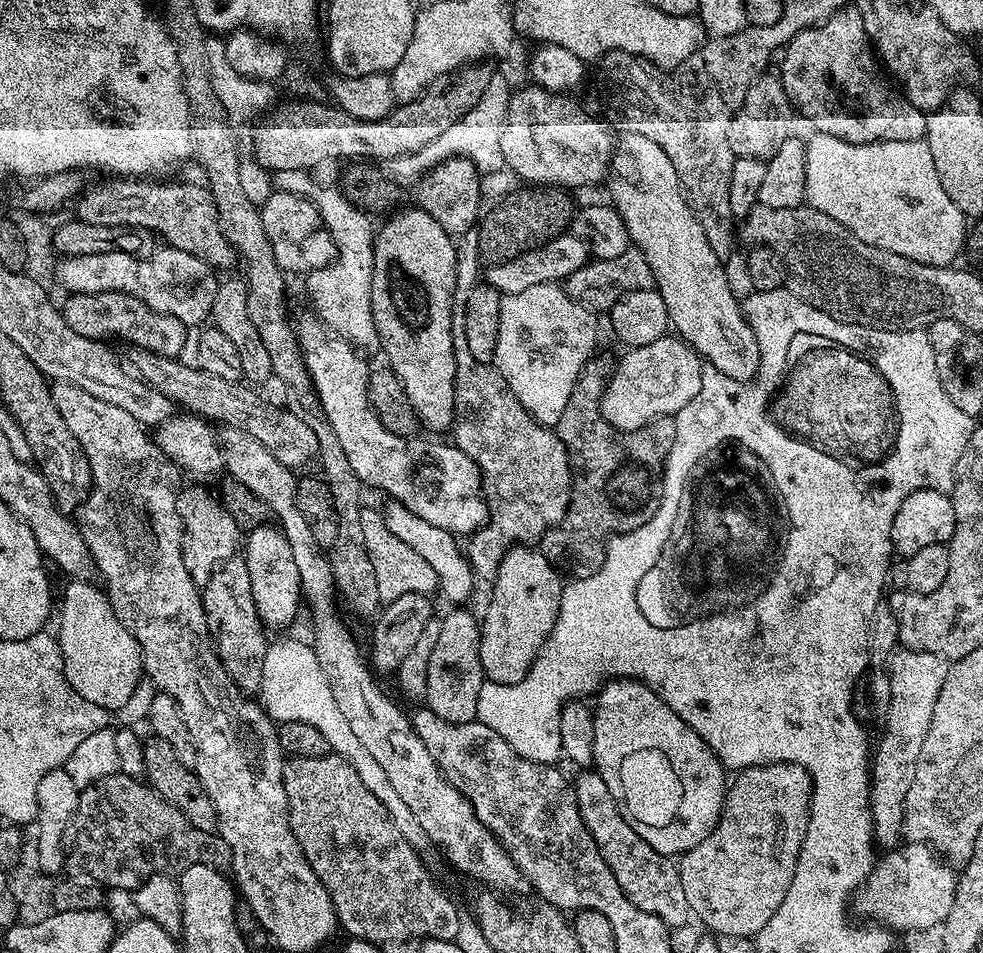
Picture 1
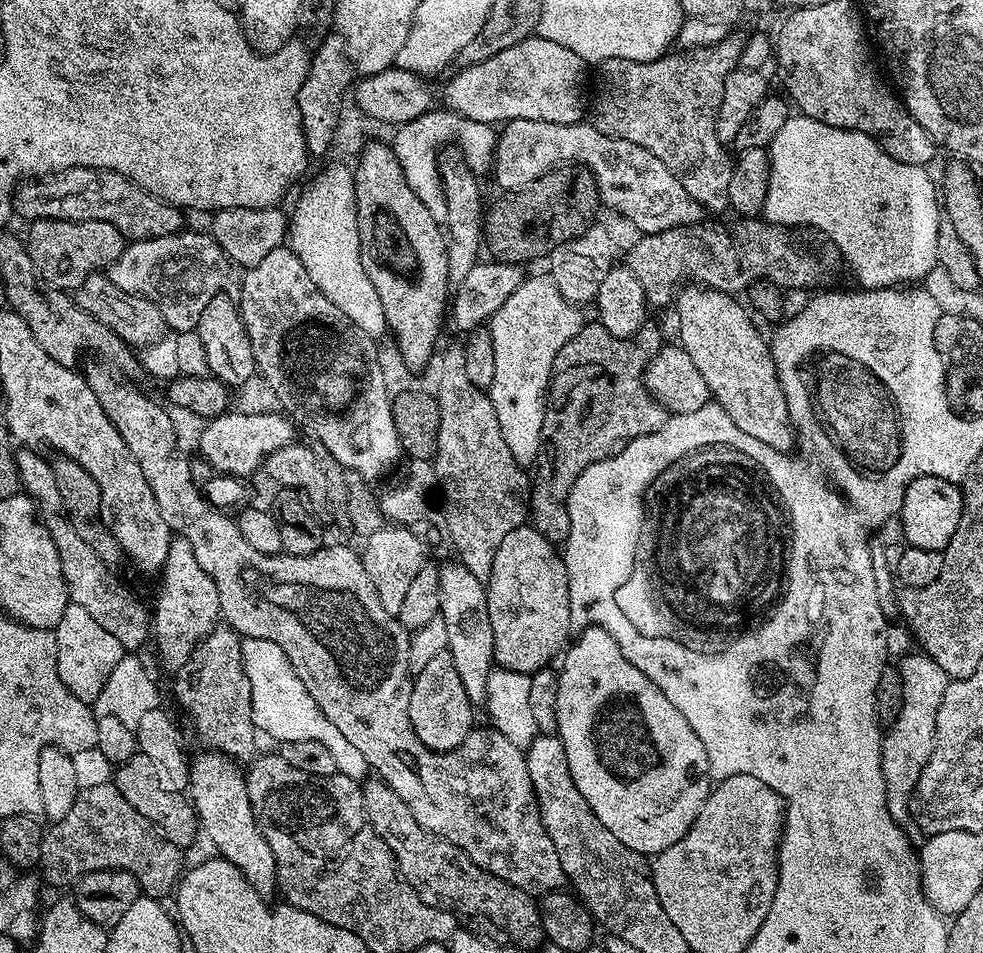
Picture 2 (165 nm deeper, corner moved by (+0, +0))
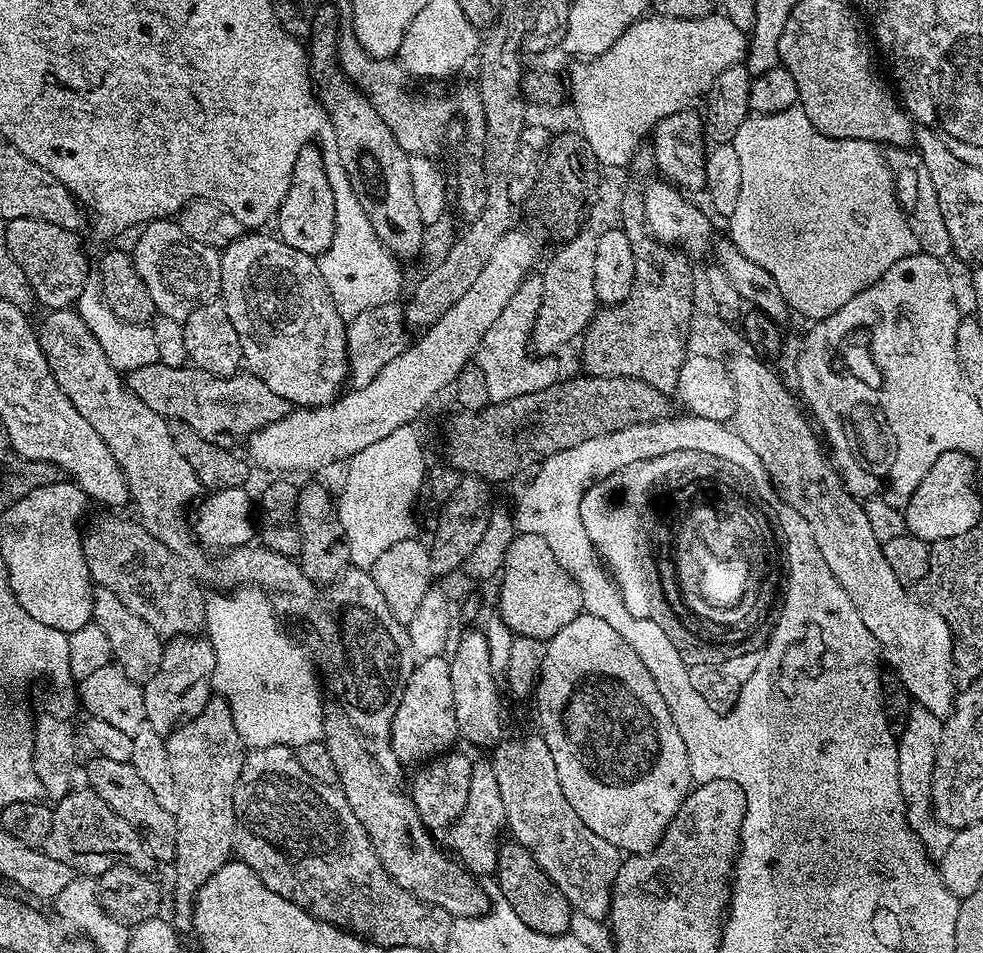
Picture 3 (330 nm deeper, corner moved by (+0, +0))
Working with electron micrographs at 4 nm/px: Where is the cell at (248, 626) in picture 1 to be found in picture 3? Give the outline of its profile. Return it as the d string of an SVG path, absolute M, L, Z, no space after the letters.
M216 694L202 706L202 710L190 720L179 724L167 733L170 770L174 770L174 786L178 786L178 810L175 812L178 826L178 850L176 885L172 892L176 895L177 933L193 931L192 908L201 886L233 859L236 847L236 811L234 810L234 790L242 774L246 746L234 726L234 714L227 700Z

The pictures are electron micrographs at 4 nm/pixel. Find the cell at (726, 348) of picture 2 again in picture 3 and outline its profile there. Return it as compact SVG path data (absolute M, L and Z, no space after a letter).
M754 354L747 355L736 356L733 360L727 361L728 373L734 382L734 394L736 395L734 430L742 436L743 441L750 446L750 450L754 450L761 458L782 499L794 510L798 510L798 514L806 518L807 525L814 534L814 542L818 542L818 550L826 566L830 566L830 574L838 578L842 590L846 590L850 602L854 602L854 610L858 610L862 622L866 622L866 630L874 634L876 645L880 647L883 663L898 674L898 678L919 707L930 710L930 714L935 716L947 718L952 713L952 706L958 695L957 677L954 675L952 663L950 626L944 621L942 614L938 614L938 610L934 610L919 595L918 597L911 596L908 593L911 591L906 585L898 582L894 570L890 570L890 562L886 562L884 557L881 537L876 537L876 532L872 529L872 520L864 513L864 508L860 505L863 503L845 488L839 471L830 463L822 447L822 440L817 429L810 423L807 415L804 417L800 413L801 405L798 400L798 405L796 405L795 398L788 393L789 385L771 367L768 369L763 359Z

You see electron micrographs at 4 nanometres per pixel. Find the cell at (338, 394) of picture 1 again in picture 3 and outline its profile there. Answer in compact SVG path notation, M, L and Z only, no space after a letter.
M245 234L234 242L230 242L220 252L220 295L219 299L224 305L226 314L230 318L234 330L238 330L238 342L242 346L244 364L251 375L262 378L274 394L289 400L296 408L323 408L325 404L331 404L333 400L341 395L342 389L348 380L348 329L346 321L340 315L338 306L334 306L334 298L326 286L322 276L322 270L317 264L317 257L302 254L302 250L294 250L294 246L286 246L286 242L279 235L260 236L264 234Z

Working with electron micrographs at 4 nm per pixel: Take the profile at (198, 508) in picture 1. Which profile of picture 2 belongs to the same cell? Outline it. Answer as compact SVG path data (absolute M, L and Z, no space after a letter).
M179 538L172 541L160 578L156 609L153 607L150 612L150 628L161 662L169 668L169 673L175 674L221 619L218 586L214 586L214 578L210 578L210 574L198 566L198 558L194 558L188 543Z

